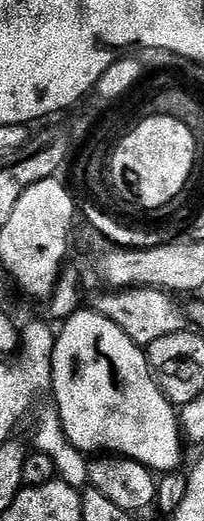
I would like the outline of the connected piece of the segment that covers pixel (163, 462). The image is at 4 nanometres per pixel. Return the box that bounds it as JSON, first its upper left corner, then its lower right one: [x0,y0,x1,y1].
[51,309,185,475]

